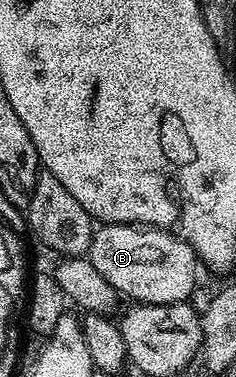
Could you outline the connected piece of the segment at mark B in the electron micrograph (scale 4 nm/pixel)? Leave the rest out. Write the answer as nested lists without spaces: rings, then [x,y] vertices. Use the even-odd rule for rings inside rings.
[[[105,224],[94,229],[89,249],[91,265],[124,297],[144,304],[182,304],[195,292],[201,261],[188,240],[164,227]]]

